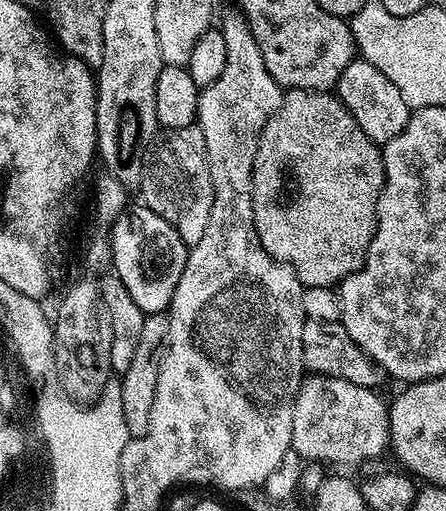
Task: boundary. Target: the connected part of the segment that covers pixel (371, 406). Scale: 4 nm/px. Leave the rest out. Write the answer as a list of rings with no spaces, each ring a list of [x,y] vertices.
[[[311,375],[300,384],[291,405],[293,423],[291,424],[291,449],[296,458],[308,461],[324,461],[327,465],[363,465],[374,457],[388,452],[391,444],[389,427],[389,405],[378,397],[375,389],[365,389],[351,384],[345,379]]]

